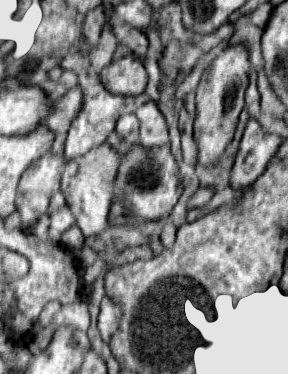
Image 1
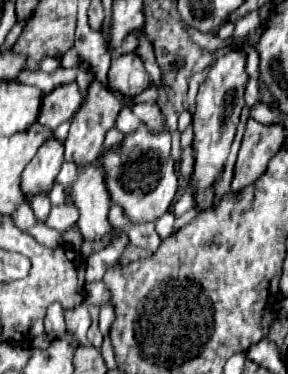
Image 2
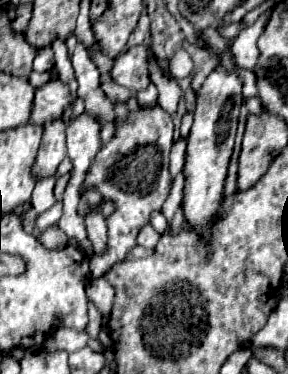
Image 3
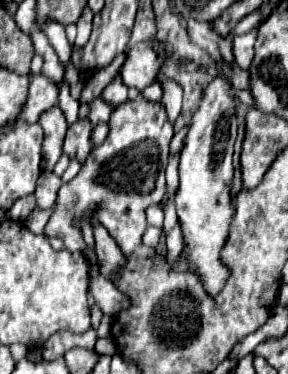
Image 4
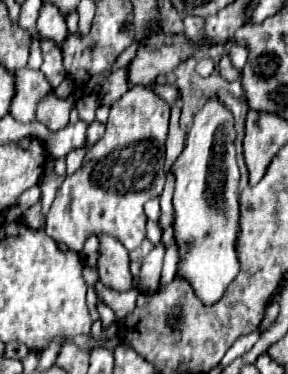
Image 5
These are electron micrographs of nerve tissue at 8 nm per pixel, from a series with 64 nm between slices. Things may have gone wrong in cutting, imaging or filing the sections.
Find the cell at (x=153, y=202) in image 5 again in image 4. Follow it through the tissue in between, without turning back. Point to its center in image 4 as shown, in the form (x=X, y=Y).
(x=155, y=215)

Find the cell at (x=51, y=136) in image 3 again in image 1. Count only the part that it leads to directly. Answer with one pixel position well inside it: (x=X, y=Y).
(x=35, y=188)

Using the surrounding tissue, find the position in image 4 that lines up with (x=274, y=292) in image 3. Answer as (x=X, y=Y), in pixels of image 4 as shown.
(x=274, y=292)

